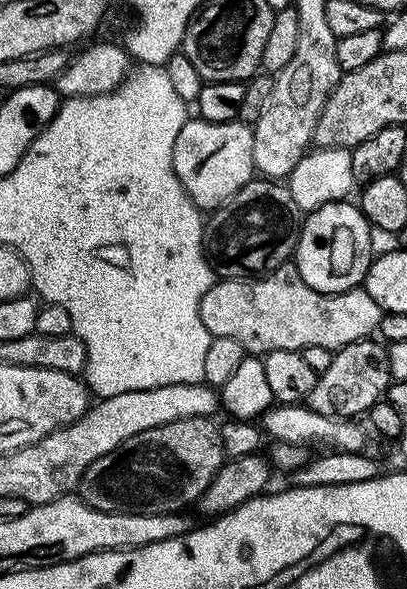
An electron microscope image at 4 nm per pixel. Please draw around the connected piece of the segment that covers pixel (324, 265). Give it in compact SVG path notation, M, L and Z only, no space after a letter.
M351 201L331 202L322 208L311 211L303 219L300 227L300 240L296 243L294 264L310 284L323 294L341 294L343 290L355 290L364 281L368 263L374 257L372 234L368 222L359 205Z

